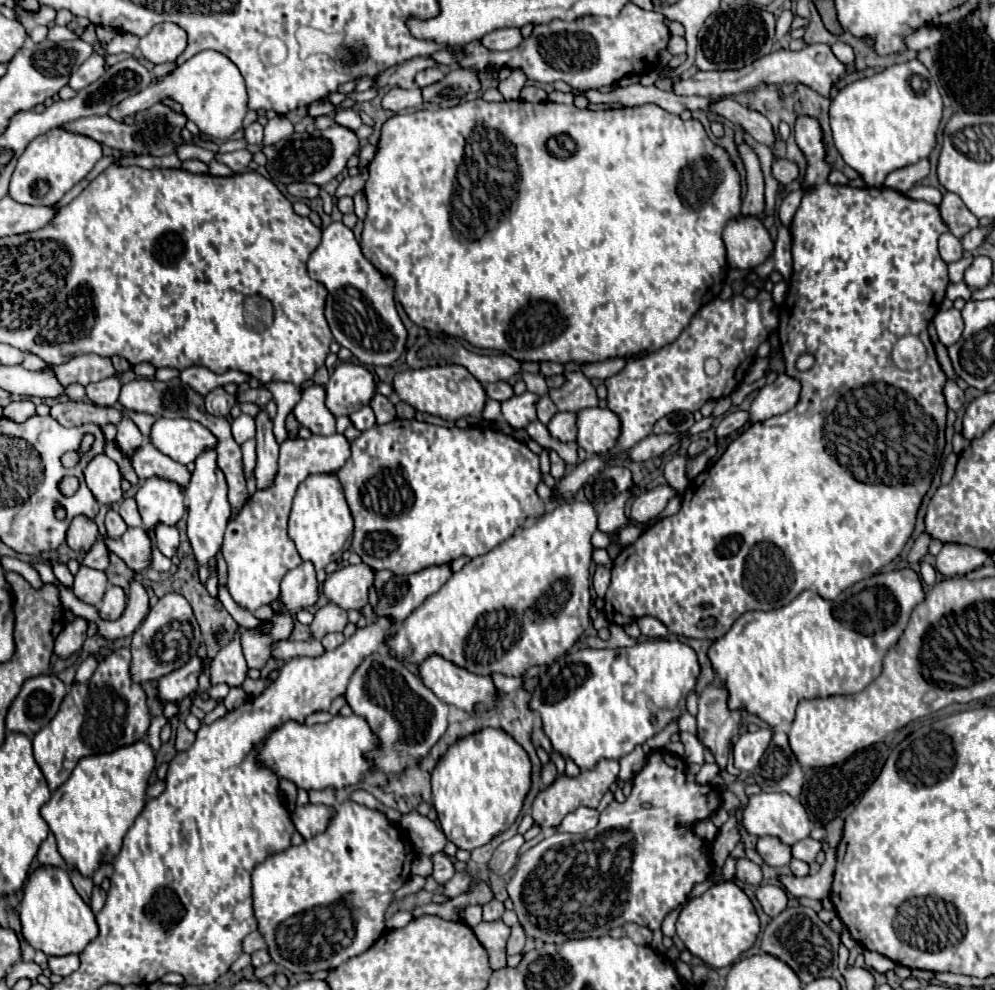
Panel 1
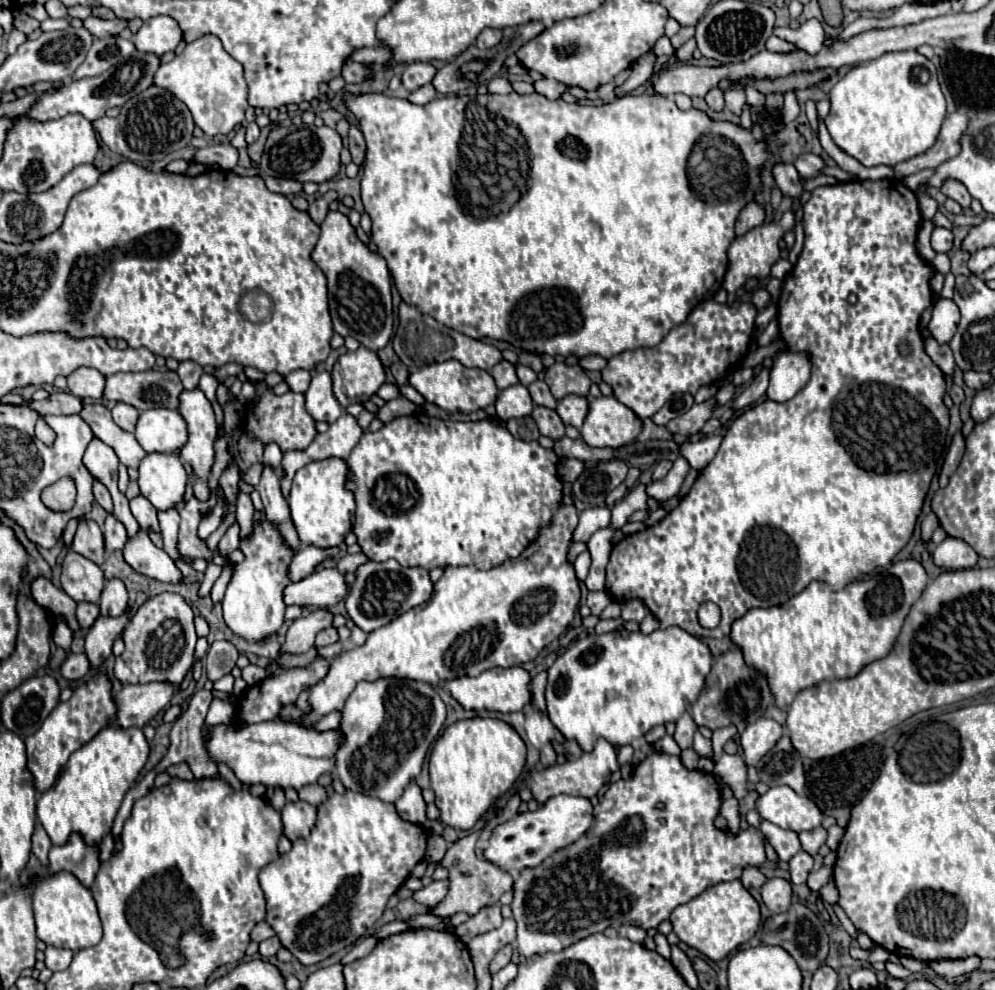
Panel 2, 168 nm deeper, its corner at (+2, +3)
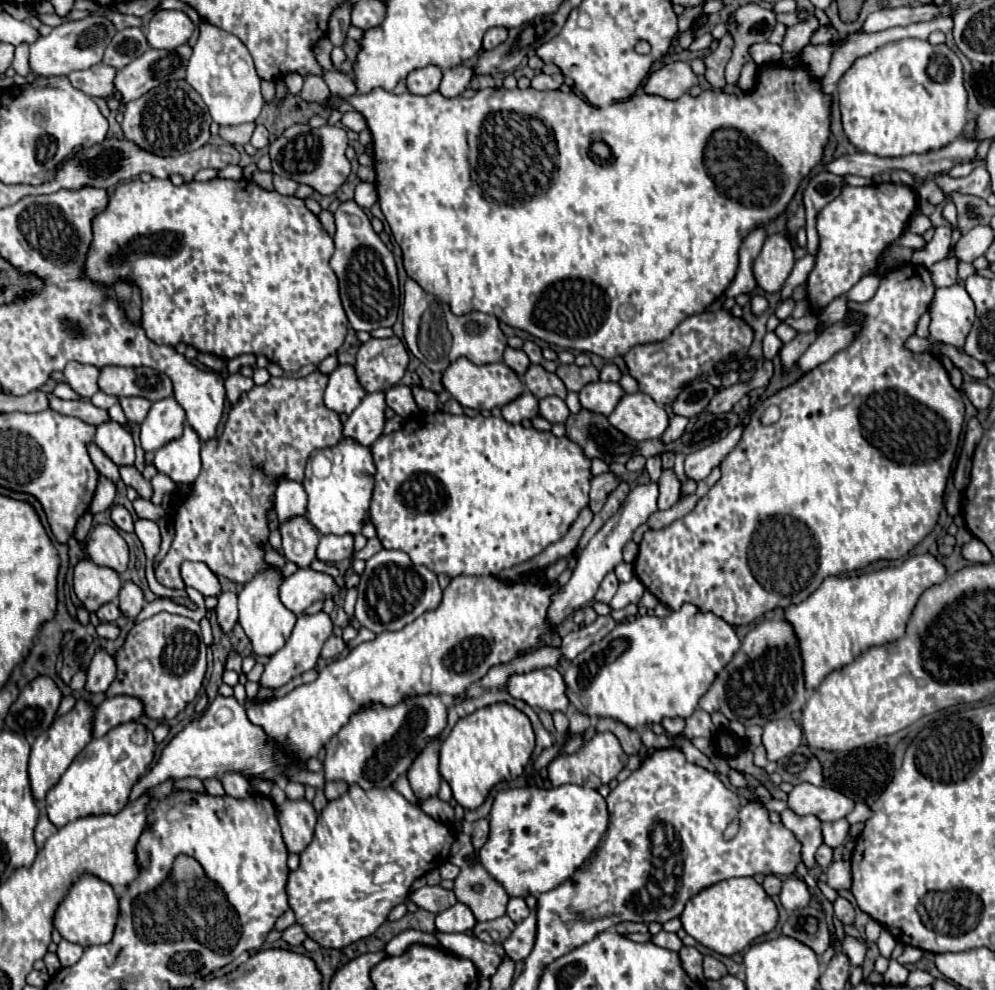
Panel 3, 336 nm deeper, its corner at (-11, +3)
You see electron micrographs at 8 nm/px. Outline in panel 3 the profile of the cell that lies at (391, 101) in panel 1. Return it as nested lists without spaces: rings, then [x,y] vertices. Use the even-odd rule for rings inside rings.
[[[459,65],[459,67],[443,71],[439,93],[445,95],[445,97],[461,95],[467,89],[467,85],[473,79],[473,75],[475,75],[475,69],[473,67],[465,67],[465,65]]]

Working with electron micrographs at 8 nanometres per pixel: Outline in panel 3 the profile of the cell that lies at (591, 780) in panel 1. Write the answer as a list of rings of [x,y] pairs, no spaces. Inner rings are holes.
[[[603,731],[603,733],[595,733],[587,743],[583,743],[579,747],[579,751],[571,753],[571,755],[557,755],[551,763],[549,763],[549,779],[553,785],[563,785],[563,783],[575,783],[575,785],[583,785],[587,781],[589,787],[599,789],[601,785],[609,783],[611,779],[617,777],[617,773],[627,765],[627,755],[621,749],[619,739],[611,733],[611,731]]]

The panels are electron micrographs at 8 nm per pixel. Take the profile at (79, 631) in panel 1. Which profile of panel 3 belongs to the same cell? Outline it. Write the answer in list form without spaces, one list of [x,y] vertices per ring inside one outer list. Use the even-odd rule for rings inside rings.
[[[107,603],[107,605],[103,605],[103,607],[97,611],[99,621],[107,621],[107,623],[113,623],[119,615],[121,615],[121,611],[119,611],[117,603]]]

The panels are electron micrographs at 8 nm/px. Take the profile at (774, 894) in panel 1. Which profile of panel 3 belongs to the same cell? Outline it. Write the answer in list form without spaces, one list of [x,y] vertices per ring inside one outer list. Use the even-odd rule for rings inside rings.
[[[787,877],[783,881],[783,889],[781,889],[781,905],[793,913],[793,911],[799,911],[803,907],[809,905],[809,899],[811,899],[811,893],[807,889],[807,883],[799,877]]]

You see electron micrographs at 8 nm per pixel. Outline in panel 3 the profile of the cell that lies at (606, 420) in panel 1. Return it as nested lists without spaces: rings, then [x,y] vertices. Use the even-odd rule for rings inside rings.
[[[645,393],[623,395],[615,411],[609,415],[611,425],[635,441],[659,439],[669,427],[669,417],[663,405],[655,403]]]

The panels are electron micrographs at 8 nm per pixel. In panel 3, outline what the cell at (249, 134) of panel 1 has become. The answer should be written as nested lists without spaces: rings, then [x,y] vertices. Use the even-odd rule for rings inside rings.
[[[257,125],[253,135],[251,135],[251,141],[249,141],[255,149],[265,149],[269,145],[269,131],[263,127],[263,125]]]

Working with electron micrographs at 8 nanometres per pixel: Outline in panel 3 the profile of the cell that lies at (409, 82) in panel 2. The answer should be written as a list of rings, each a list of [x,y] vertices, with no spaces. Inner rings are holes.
[[[431,65],[415,69],[407,77],[407,89],[413,95],[429,95],[439,89],[439,83],[441,83],[441,69]]]

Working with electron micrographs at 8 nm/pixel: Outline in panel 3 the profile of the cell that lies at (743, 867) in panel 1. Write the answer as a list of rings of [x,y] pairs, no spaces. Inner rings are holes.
[[[767,875],[765,881],[763,881],[763,889],[767,891],[767,895],[775,897],[781,893],[781,879],[775,877],[775,875]]]

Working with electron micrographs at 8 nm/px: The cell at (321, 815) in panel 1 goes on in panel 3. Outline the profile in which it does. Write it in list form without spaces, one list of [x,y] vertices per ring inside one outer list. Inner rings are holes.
[[[287,799],[283,805],[277,805],[277,819],[281,825],[283,841],[289,853],[301,853],[313,839],[317,813],[309,801]]]

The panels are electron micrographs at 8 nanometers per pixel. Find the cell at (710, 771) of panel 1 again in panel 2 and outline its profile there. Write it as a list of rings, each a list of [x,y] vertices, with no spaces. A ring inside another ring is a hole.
[[[734,725],[724,727],[713,732],[711,741],[714,751],[713,761],[716,761],[717,755],[722,755],[724,753],[723,747],[725,743],[733,738],[737,733],[737,728]]]

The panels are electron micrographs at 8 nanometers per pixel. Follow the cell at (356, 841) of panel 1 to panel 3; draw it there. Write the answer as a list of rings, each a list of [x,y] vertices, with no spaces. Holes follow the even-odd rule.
[[[351,785],[345,795],[335,801],[329,801],[317,817],[315,837],[309,847],[301,853],[301,865],[297,871],[289,873],[287,895],[289,905],[295,911],[297,923],[303,925],[307,935],[315,939],[321,947],[347,947],[353,941],[369,937],[389,915],[389,911],[407,901],[409,887],[415,879],[423,877],[431,869],[437,869],[449,859],[455,833],[441,821],[435,821],[431,815],[421,811],[421,807],[409,803],[395,789],[361,789]],[[385,863],[399,863],[401,873],[383,885],[373,883],[375,871]]]

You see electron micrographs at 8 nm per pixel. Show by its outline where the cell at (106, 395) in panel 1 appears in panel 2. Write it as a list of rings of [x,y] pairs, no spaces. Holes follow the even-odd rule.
[[[80,367],[74,371],[74,375],[68,375],[68,389],[72,395],[80,399],[102,399],[104,397],[104,385],[106,377],[100,371],[94,371],[90,367]]]

